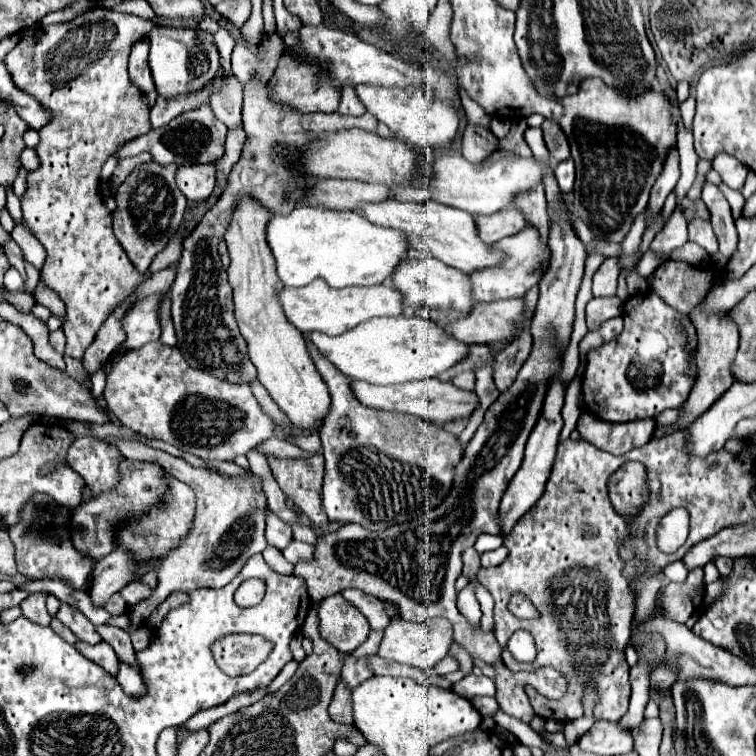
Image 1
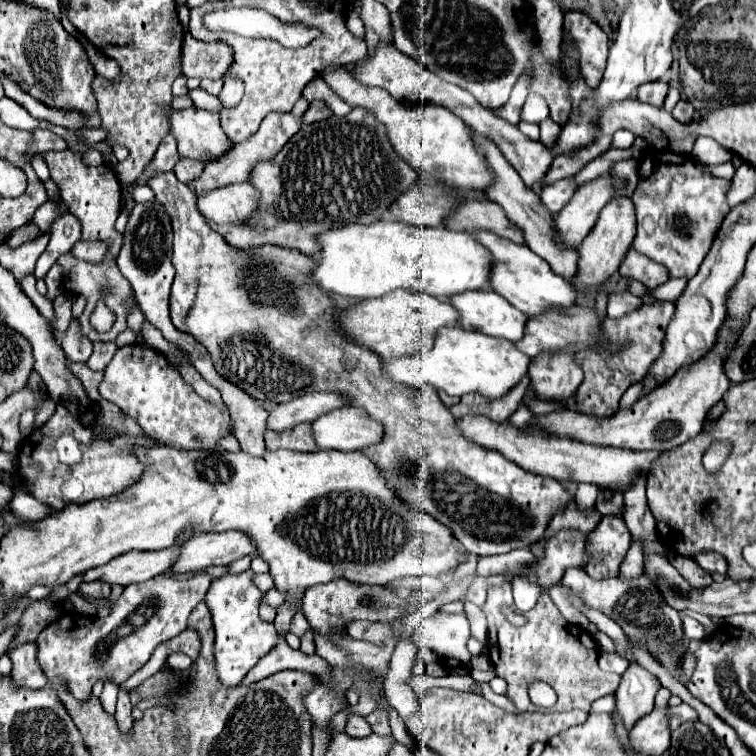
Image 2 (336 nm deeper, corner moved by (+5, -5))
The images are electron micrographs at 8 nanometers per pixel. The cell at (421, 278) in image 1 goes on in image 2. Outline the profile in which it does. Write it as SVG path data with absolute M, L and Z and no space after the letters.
M470 290L470 292L462 292L450 298L450 304L456 308L458 312L458 326L462 326L464 330L476 330L494 338L504 338L504 340L520 340L524 334L524 324L526 324L526 316L522 312L518 312L514 306L510 306L502 296L498 296L492 290Z

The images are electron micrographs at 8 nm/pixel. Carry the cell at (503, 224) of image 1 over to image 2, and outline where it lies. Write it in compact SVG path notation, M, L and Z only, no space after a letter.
M572 178L566 180L558 180L546 188L542 188L540 192L540 206L544 206L550 214L558 214L562 210L562 206L566 204L566 200L570 200L570 196L574 194L574 184L570 184Z

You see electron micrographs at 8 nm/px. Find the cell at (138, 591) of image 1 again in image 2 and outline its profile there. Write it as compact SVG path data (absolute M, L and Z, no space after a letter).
M82 582L78 586L78 590L92 600L100 600L100 598L110 596L110 584L106 584L106 582Z

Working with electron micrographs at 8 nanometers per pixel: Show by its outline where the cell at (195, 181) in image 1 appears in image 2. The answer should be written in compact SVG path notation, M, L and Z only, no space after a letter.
M250 182L228 184L196 196L196 206L206 220L216 224L244 224L258 202L258 190Z

